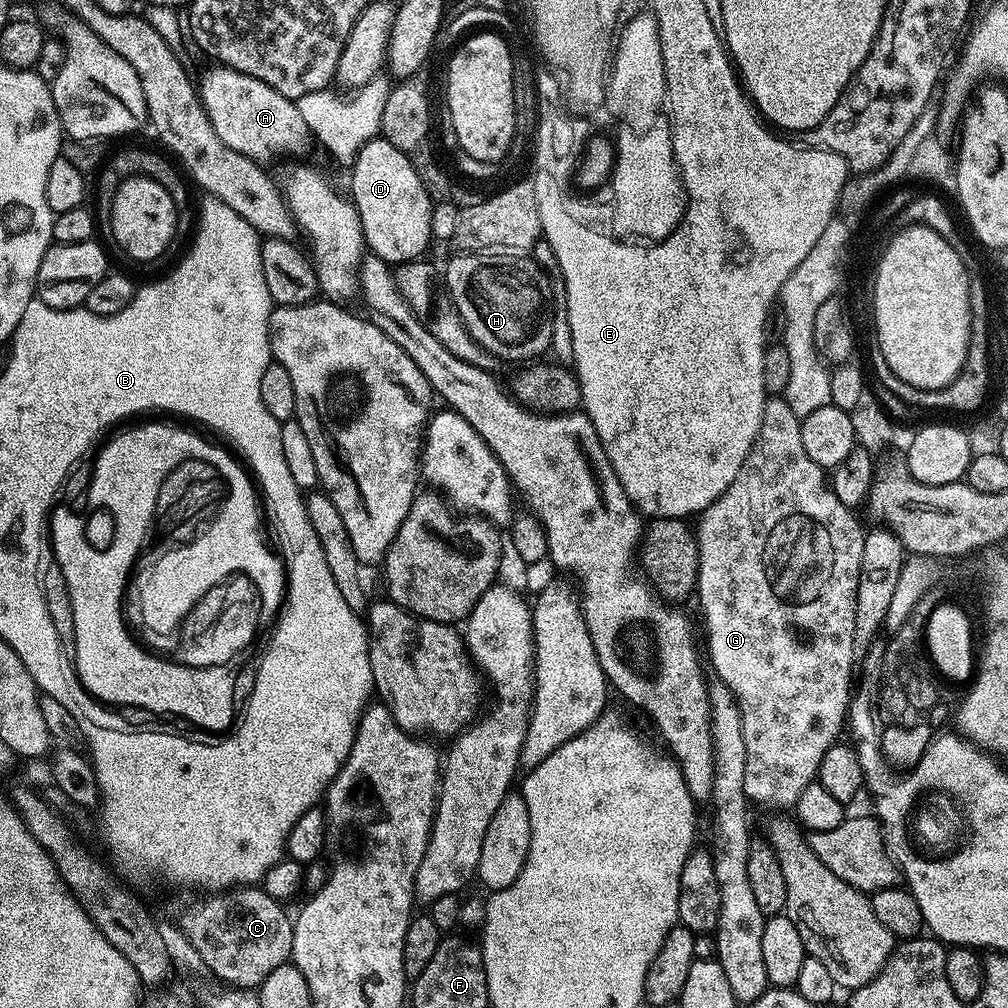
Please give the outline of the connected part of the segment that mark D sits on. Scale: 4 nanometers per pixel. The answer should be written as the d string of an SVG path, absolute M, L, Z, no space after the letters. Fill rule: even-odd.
M377 138L362 146L358 158L350 166L350 172L352 172L350 199L356 205L356 213L360 216L367 251L373 256L381 256L392 266L423 257L427 253L424 251L427 250L428 244L433 243L430 218L434 200L428 191L428 185L414 170L410 158L406 158L406 154L402 154L402 150L398 150L398 146L394 146L390 141Z

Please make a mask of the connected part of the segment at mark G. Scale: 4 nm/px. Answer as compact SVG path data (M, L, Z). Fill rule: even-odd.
M768 398L764 401L762 422L742 470L730 482L730 486L704 512L699 513L700 529L695 529L696 549L700 551L700 575L696 578L696 587L700 604L704 610L704 620L708 626L708 656L712 659L712 668L716 671L715 679L725 684L736 697L736 705L742 714L742 738L746 738L746 774L744 775L744 793L753 805L788 804L795 805L796 800L817 779L822 754L841 739L840 731L850 716L848 695L852 692L852 665L857 663L854 656L854 622L855 600L858 598L859 567L865 529L860 529L856 521L857 513L847 508L833 494L825 469L812 461L808 453L806 432L802 427L801 417L790 410L782 398Z

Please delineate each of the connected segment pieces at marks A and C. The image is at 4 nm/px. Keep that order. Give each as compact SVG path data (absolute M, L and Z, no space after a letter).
M216 66L213 69L204 81L199 81L200 101L208 111L214 134L218 134L230 150L238 150L238 154L257 162L307 150L310 133L293 101L258 78L235 72L233 68Z
M244 886L240 888L240 896L232 896L228 900L236 912L232 916L224 916L224 932L192 932L189 938L196 951L202 956L206 966L215 979L219 978L228 983L232 988L240 990L257 989L265 980L267 974L278 966L287 963L293 948L293 919L286 914L285 908L279 901L270 898L264 890L258 886Z

